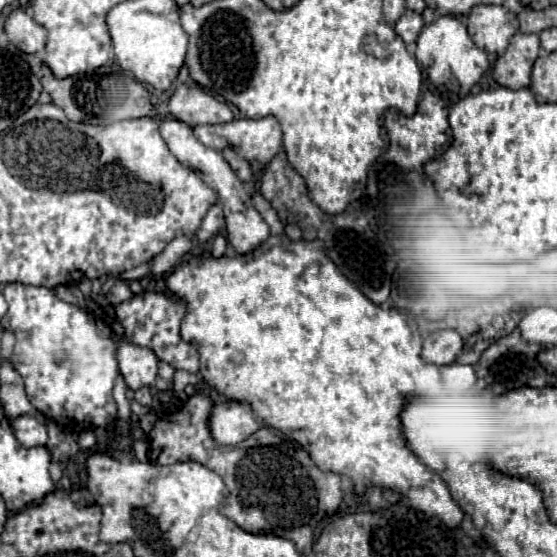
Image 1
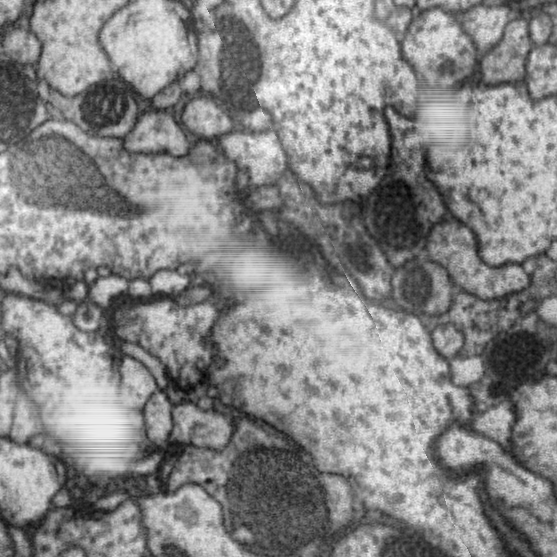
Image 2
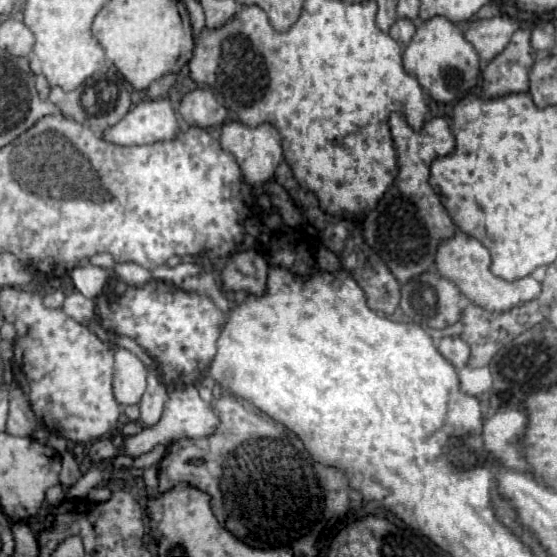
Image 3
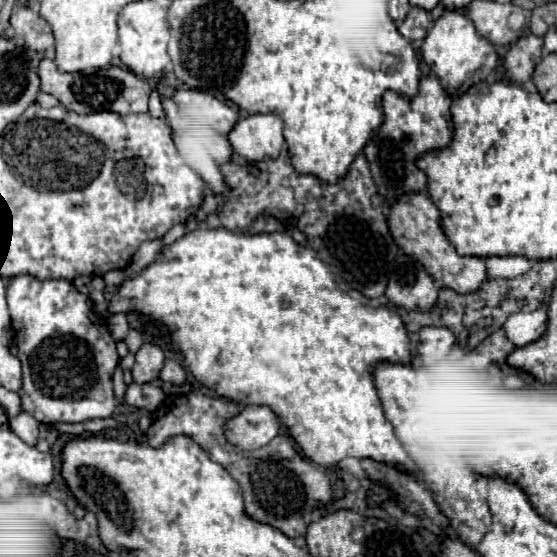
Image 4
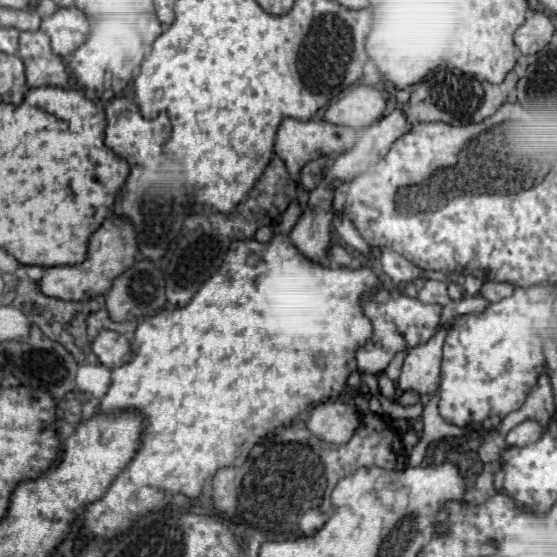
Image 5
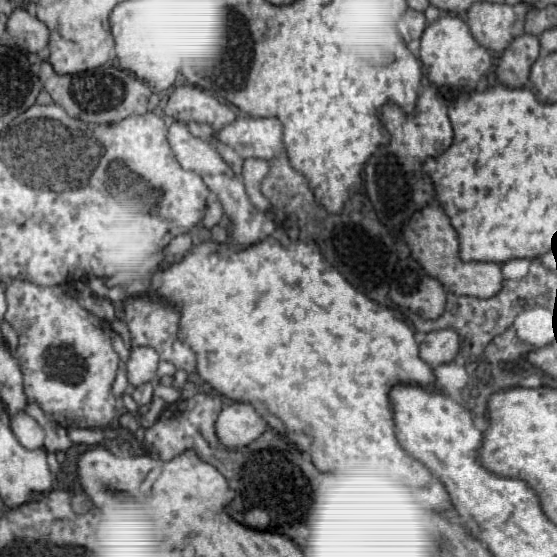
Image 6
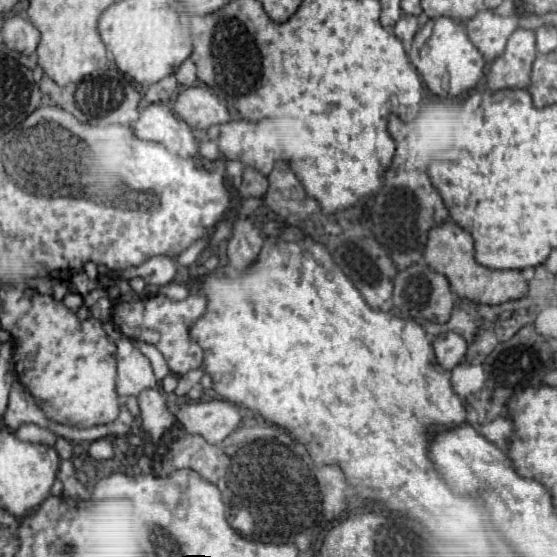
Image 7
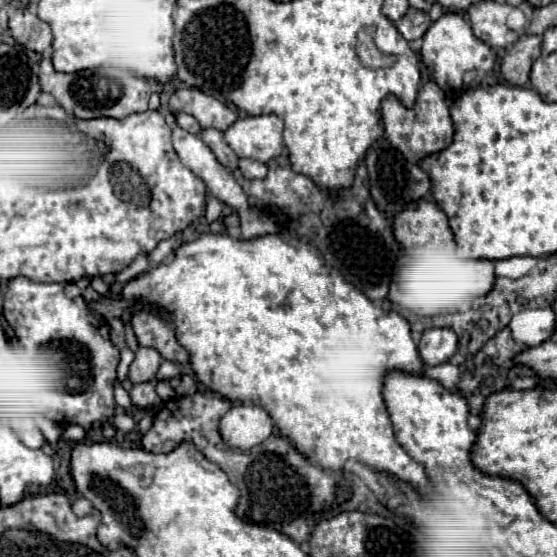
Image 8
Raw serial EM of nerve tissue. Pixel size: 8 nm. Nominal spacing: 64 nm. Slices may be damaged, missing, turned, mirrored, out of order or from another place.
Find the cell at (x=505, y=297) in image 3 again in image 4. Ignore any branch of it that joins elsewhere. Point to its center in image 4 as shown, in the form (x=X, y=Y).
(x=415, y=223)

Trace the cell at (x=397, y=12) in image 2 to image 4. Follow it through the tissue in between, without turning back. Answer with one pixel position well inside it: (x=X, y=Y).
(x=419, y=22)

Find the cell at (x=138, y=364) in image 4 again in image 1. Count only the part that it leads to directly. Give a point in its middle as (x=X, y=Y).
(x=138, y=365)

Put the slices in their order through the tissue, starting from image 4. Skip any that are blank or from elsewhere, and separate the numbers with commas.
4, 8, 6, 1, 5, 7, 2, 3

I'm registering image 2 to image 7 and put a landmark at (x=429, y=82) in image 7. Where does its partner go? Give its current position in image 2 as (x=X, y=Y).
(x=425, y=72)

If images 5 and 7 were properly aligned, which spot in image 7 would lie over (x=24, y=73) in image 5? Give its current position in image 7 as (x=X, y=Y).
(x=532, y=73)

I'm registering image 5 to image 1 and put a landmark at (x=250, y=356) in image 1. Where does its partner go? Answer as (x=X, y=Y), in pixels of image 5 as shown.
(x=306, y=356)

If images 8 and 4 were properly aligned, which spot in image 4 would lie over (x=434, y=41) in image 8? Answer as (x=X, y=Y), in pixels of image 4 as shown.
(x=434, y=41)

